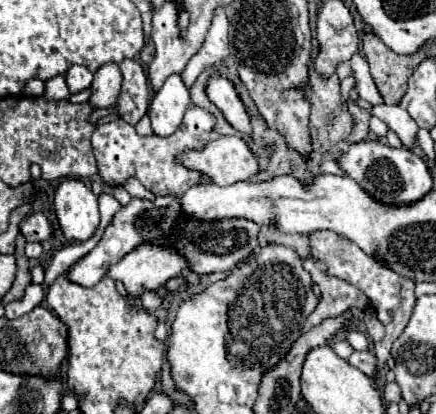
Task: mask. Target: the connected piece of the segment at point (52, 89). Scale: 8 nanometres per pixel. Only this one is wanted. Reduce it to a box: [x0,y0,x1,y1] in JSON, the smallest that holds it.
[45,76,71,100]

